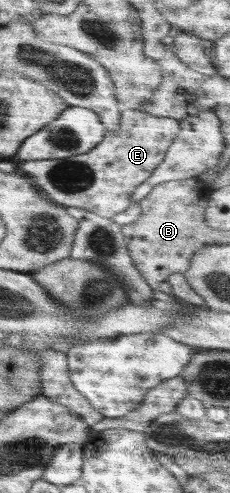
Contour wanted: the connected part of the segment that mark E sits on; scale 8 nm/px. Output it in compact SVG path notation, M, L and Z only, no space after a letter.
M122 108L118 129L106 131L101 143L91 151L73 155L65 159L39 159L17 163L17 169L34 179L35 186L49 201L56 205L80 208L99 216L112 218L127 209L130 195L135 188L153 173L153 170L164 160L168 147L180 132L180 120L170 117L155 117L145 111Z

